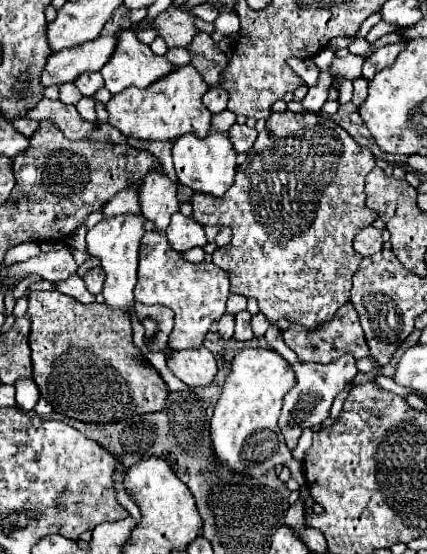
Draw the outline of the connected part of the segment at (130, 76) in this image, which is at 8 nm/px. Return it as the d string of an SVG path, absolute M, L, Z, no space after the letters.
M121 28L117 30L117 46L115 46L115 52L113 56L109 58L109 62L101 68L101 74L105 78L105 88L111 92L111 94L117 94L129 86L137 86L137 88L145 88L149 86L151 82L163 78L167 72L171 72L173 64L169 64L165 60L165 56L155 56L151 52L151 48L147 44L143 44L141 40L137 40L135 32L131 28Z

